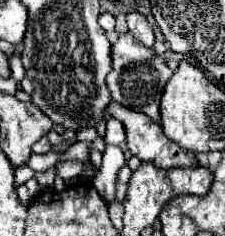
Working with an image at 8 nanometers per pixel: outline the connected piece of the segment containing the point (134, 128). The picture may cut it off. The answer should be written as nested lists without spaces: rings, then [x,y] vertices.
[[[110,103],[106,107],[108,115],[122,121],[126,131],[126,143],[132,155],[140,161],[154,161],[158,169],[174,169],[186,165],[198,165],[192,151],[182,149],[174,141],[170,141],[162,127],[154,123],[144,113],[132,111],[118,103]]]

